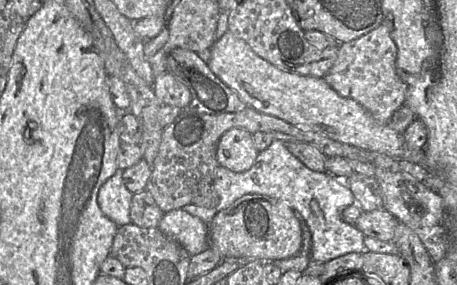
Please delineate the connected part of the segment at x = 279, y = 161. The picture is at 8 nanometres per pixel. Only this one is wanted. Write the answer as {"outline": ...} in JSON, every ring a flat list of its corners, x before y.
{"outline":[[274,140,269,147,259,152,248,171,236,173,219,165,214,174,214,188,218,195,215,208,186,205,183,209,209,225,220,210,240,197,246,194,266,195,285,202,305,222,311,233,310,261,326,263,351,252,367,252,365,235,342,219,344,209,356,203,348,180,343,182,328,172,310,170,288,150,286,142]]}

